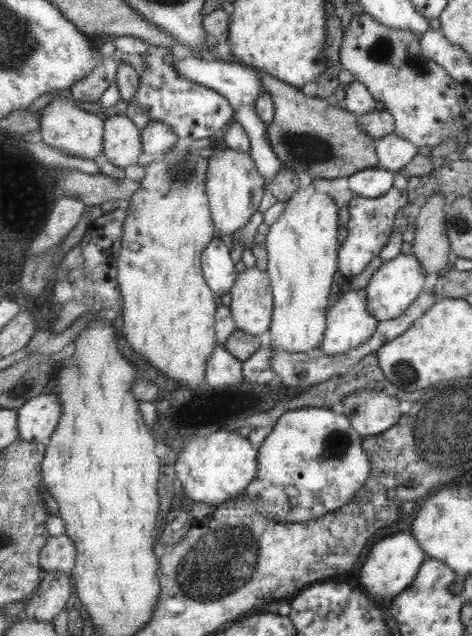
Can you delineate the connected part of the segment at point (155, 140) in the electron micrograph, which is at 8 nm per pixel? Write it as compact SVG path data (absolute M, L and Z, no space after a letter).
M150 121L146 128L141 129L143 154L139 156L138 165L145 166L150 162L162 160L164 154L174 147L177 138L168 125L160 121Z

